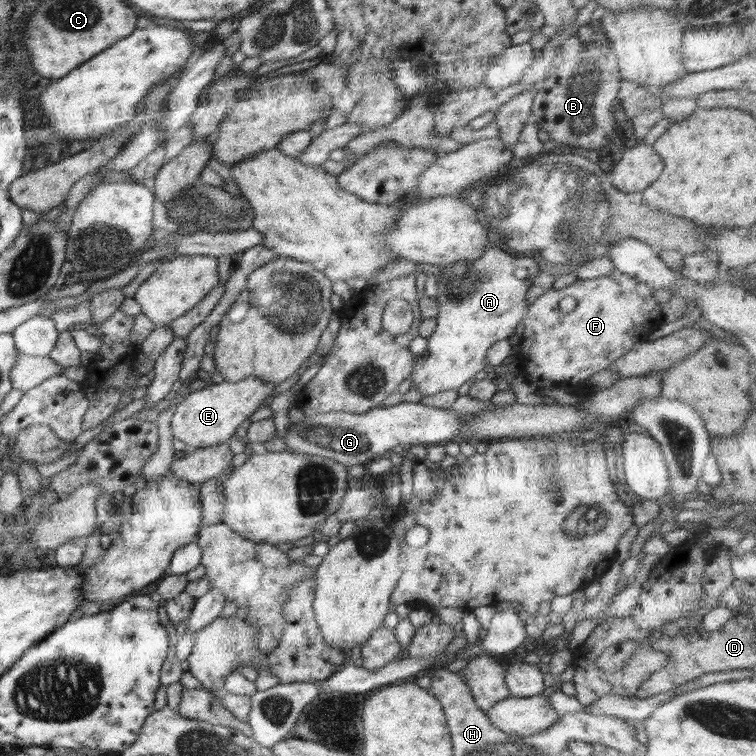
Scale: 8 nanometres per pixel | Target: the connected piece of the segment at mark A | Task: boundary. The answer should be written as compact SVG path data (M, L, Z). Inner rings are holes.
M496 246L488 247L480 258L472 264L452 264L444 269L443 278L437 278L438 304L437 328L427 339L428 354L415 355L412 377L413 385L424 395L434 395L444 390L456 390L467 380L470 380L480 370L493 371L492 366L487 363L488 350L499 341L509 339L518 322L523 319L527 310L526 293L532 287L534 279L540 274L540 268L533 257L513 256Z

